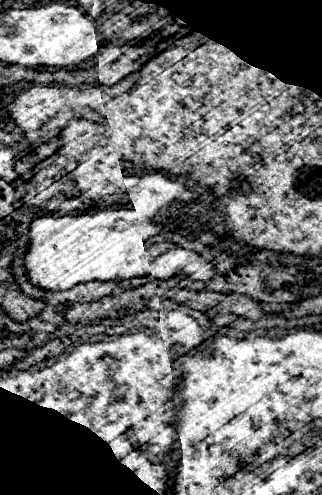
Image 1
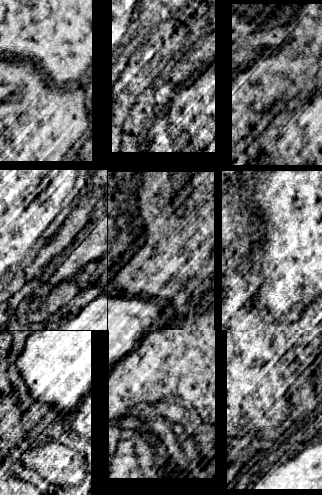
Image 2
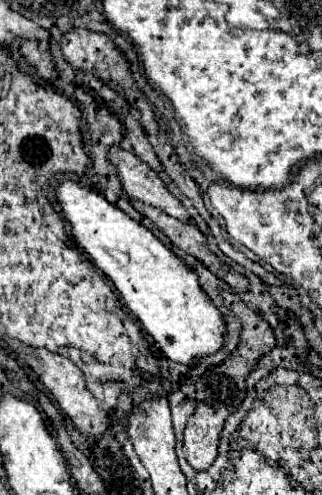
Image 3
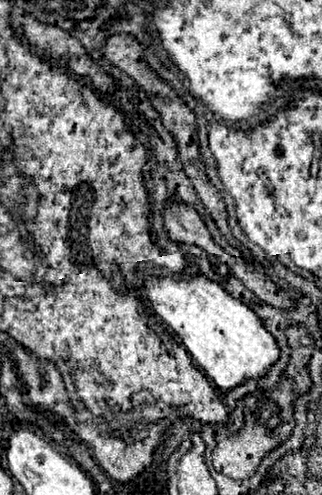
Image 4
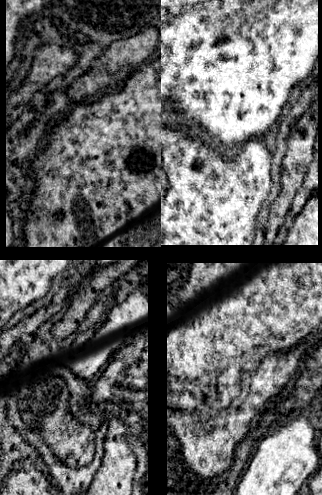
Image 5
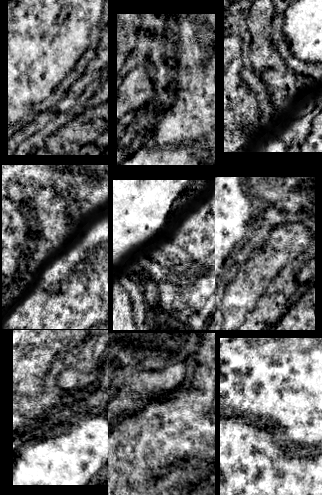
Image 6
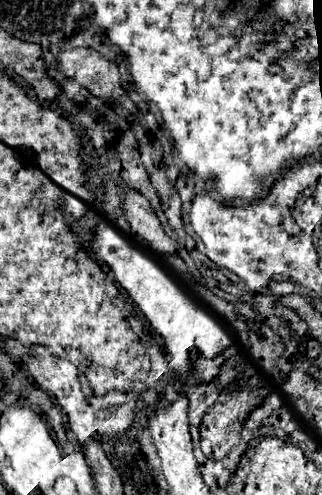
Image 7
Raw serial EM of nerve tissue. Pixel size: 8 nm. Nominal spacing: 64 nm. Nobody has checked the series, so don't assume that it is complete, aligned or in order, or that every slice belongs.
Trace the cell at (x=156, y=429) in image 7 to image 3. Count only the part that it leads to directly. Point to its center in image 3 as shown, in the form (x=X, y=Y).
(x=150, y=426)

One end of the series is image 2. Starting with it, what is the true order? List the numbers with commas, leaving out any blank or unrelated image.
2, 6, 4, 5, 1, 7, 3

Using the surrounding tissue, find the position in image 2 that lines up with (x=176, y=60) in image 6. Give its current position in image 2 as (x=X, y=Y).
(x=153, y=205)

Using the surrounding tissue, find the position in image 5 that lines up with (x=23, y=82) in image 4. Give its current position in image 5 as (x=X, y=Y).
(x=145, y=96)

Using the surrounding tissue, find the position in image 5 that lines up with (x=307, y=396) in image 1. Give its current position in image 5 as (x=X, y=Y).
(x=266, y=37)

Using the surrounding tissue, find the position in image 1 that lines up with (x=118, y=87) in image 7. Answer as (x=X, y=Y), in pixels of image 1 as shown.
(x=321, y=306)

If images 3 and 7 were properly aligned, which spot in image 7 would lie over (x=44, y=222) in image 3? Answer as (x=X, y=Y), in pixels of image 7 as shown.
(x=41, y=223)

